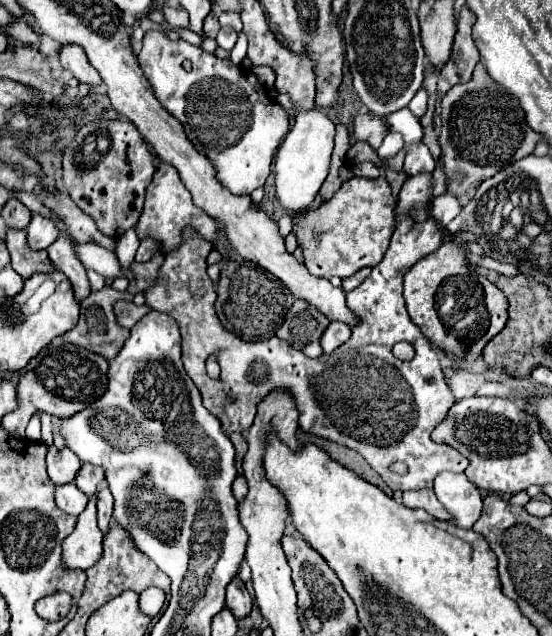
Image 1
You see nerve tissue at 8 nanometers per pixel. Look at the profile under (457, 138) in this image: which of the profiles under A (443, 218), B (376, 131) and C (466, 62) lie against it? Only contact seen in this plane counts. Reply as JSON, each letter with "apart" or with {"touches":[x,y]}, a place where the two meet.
{"A":{"touches":[454,197]},"B":"apart","C":{"touches":[470,78]}}

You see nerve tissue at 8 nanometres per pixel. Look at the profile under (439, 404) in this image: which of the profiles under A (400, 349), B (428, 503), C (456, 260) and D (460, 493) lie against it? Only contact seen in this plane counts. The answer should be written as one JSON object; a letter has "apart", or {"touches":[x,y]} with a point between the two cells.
{"A":{"touches":[401,359]},"B":{"touches":[417,489]},"C":{"touches":[406,308]},"D":{"touches":[443,471]}}

